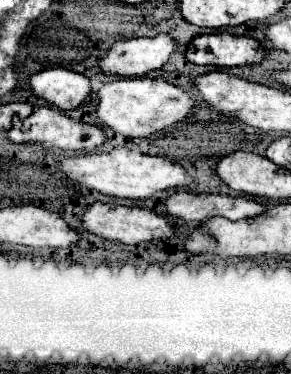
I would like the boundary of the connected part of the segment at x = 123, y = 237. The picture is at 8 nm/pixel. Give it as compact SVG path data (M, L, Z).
M94 203L92 207L88 207L84 213L84 227L90 233L96 233L104 239L112 239L128 245L164 241L164 239L170 239L176 231L176 225L164 215L158 215L146 207L124 207L118 203Z

